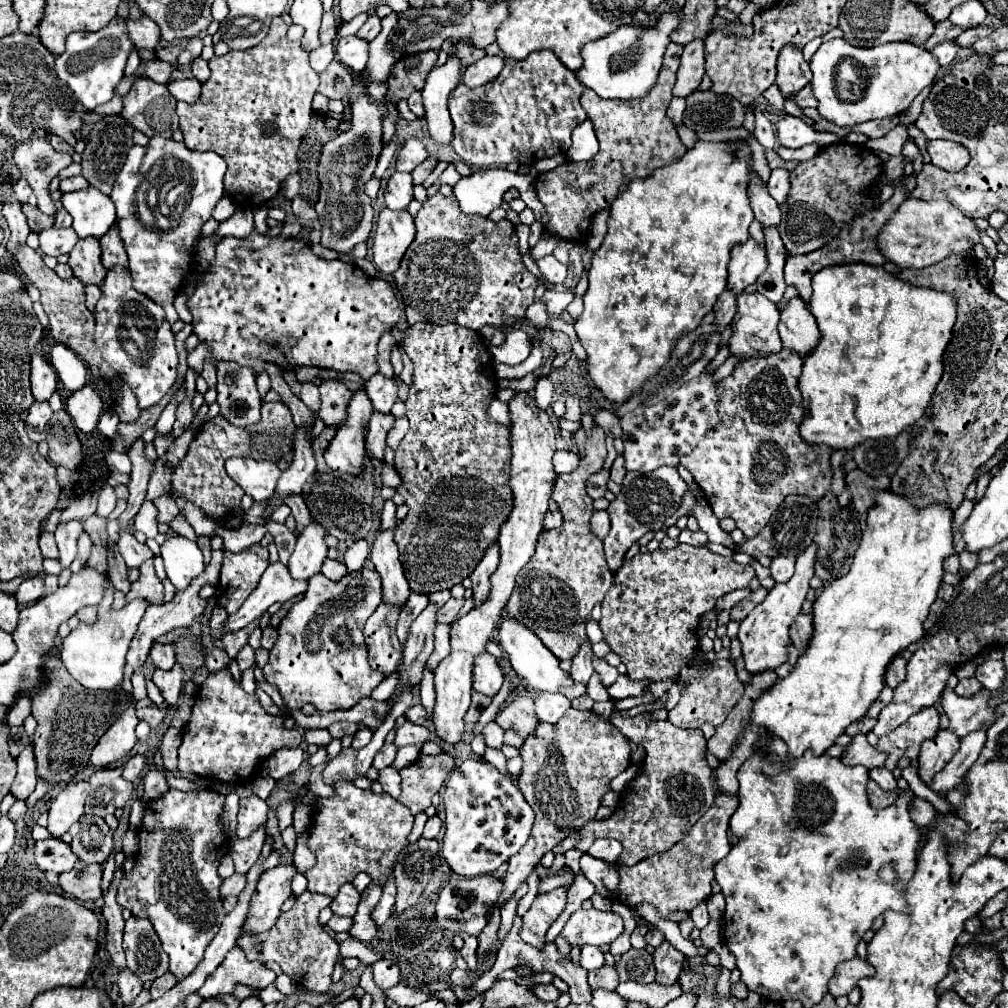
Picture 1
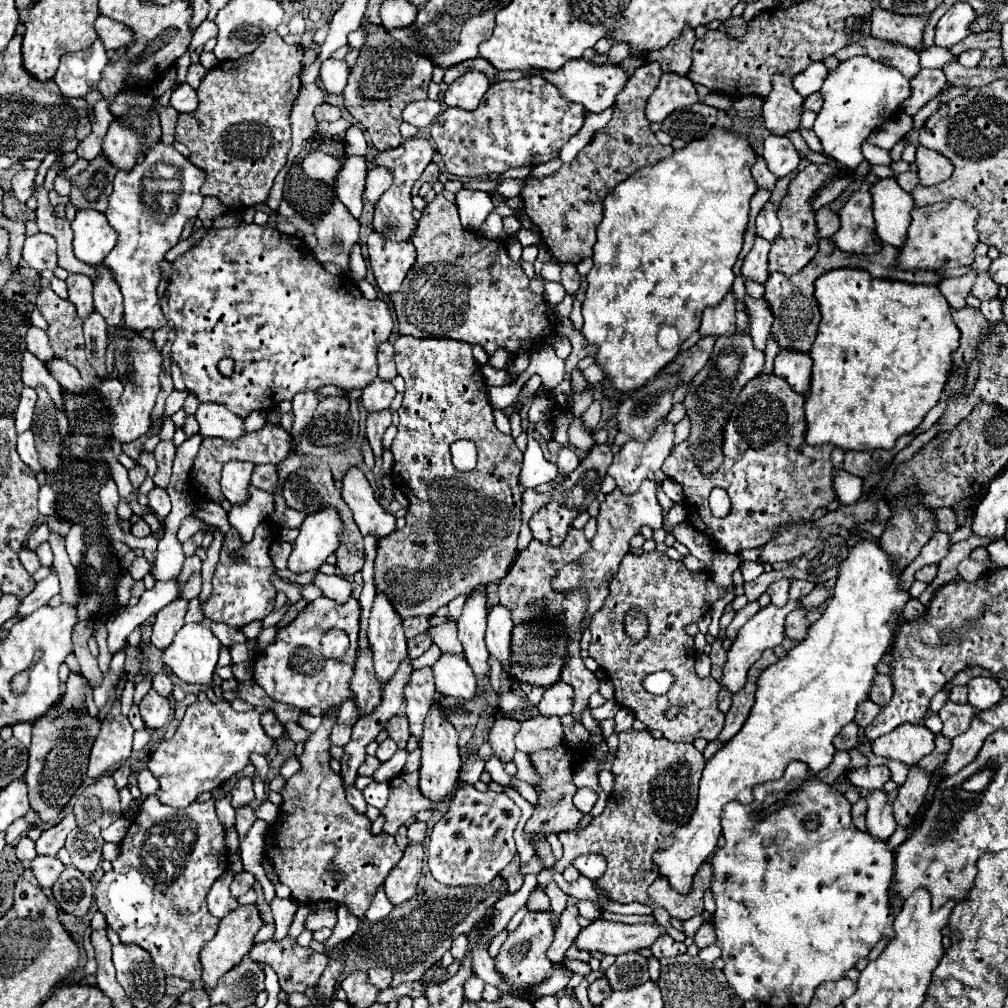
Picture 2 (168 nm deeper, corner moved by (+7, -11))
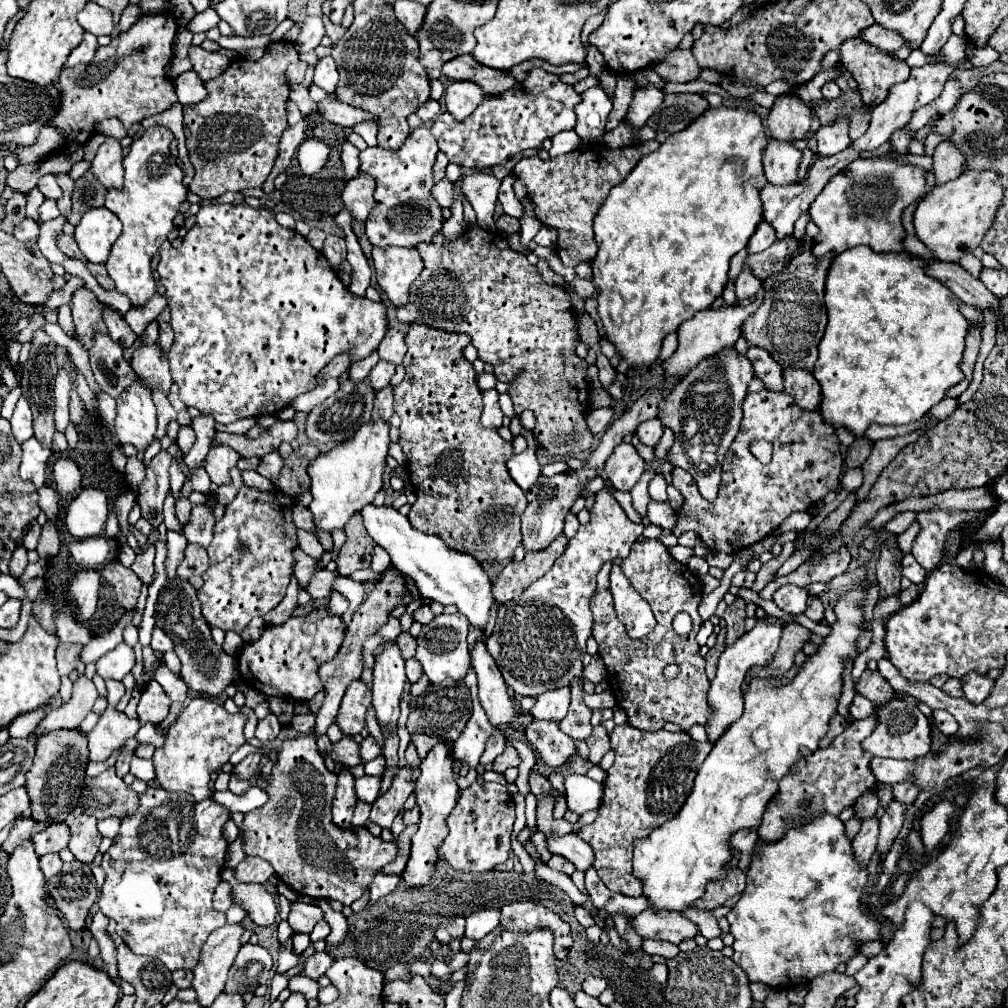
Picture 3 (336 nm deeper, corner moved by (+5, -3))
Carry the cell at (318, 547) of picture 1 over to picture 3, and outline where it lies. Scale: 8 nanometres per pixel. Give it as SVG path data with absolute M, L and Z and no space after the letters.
M371 420L363 424L351 440L339 444L331 452L321 454L311 462L309 476L313 502L309 504L309 510L313 514L313 524L319 530L327 534L331 534L333 530L343 530L355 512L373 502L377 490L383 486L381 476L385 470L389 442L389 424L383 420Z

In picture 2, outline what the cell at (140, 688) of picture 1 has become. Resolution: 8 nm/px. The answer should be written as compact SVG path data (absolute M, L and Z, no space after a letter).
M125 682L125 686L123 686L123 694L121 694L121 712L127 716L127 712L129 712L129 708L131 708L131 704L133 704L133 682Z

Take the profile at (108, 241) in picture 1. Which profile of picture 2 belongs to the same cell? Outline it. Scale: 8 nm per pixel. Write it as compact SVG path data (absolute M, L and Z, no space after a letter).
M99 264L95 266L97 272L101 272L101 280L93 286L93 296L95 296L95 312L99 312L107 326L117 328L123 324L123 300L117 284L113 284L113 276L109 276L109 270Z

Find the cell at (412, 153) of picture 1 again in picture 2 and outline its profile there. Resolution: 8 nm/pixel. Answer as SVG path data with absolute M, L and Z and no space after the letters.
M381 166L371 168L367 172L367 182L365 182L365 192L363 192L365 200L375 204L379 200L379 196L389 188L389 184L391 184L391 174L385 168L381 168Z

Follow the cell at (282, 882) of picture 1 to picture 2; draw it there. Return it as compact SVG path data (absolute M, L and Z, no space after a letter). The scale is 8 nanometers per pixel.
M239 906L237 910L233 910L229 916L225 916L221 920L221 926L215 934L213 940L205 942L205 946L201 948L201 964L203 964L203 984L207 990L215 988L217 986L217 980L229 972L233 966L237 966L237 962L253 948L253 938L257 934L257 930L263 926L261 918L259 918L259 912L257 912L257 906Z

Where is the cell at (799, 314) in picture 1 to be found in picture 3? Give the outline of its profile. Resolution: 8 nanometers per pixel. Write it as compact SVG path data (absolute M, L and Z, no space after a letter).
M785 368L783 380L785 380L785 392L791 394L801 408L817 410L817 406L821 404L821 388L811 372Z

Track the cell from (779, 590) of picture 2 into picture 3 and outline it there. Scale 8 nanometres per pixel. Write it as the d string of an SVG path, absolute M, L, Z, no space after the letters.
M785 584L781 586L775 594L773 594L773 602L791 614L803 614L805 610L805 602L807 602L807 590L795 584Z

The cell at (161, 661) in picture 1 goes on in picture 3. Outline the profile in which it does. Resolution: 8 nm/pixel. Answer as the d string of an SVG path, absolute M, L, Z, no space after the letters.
M161 664L161 666L157 668L155 680L163 686L165 694L167 694L173 702L185 702L185 698L187 698L187 684L185 684L181 678L177 678L165 664Z

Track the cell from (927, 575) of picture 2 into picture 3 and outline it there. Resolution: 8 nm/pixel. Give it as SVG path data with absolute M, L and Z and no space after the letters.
M905 554L905 558L903 558L903 576L907 576L913 584L923 584L927 572L923 572L923 566L911 554Z

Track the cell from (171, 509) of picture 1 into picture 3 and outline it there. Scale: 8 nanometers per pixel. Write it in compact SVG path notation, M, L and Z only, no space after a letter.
M161 450L147 466L147 478L135 490L135 496L141 506L141 514L153 526L163 522L163 500L169 494L169 466L173 456L167 450Z

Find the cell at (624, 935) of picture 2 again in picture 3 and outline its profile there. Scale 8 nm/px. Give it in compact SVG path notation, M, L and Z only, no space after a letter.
M645 910L631 920L631 926L641 938L667 940L679 944L685 938L693 938L699 930L693 922L683 918L679 912L651 912Z

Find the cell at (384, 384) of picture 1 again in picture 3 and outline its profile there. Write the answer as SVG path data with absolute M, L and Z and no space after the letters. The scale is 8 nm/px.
M377 362L375 368L373 368L371 374L369 374L369 384L371 384L371 388L377 392L377 390L389 386L393 374L395 374L395 364L391 364L391 362Z

